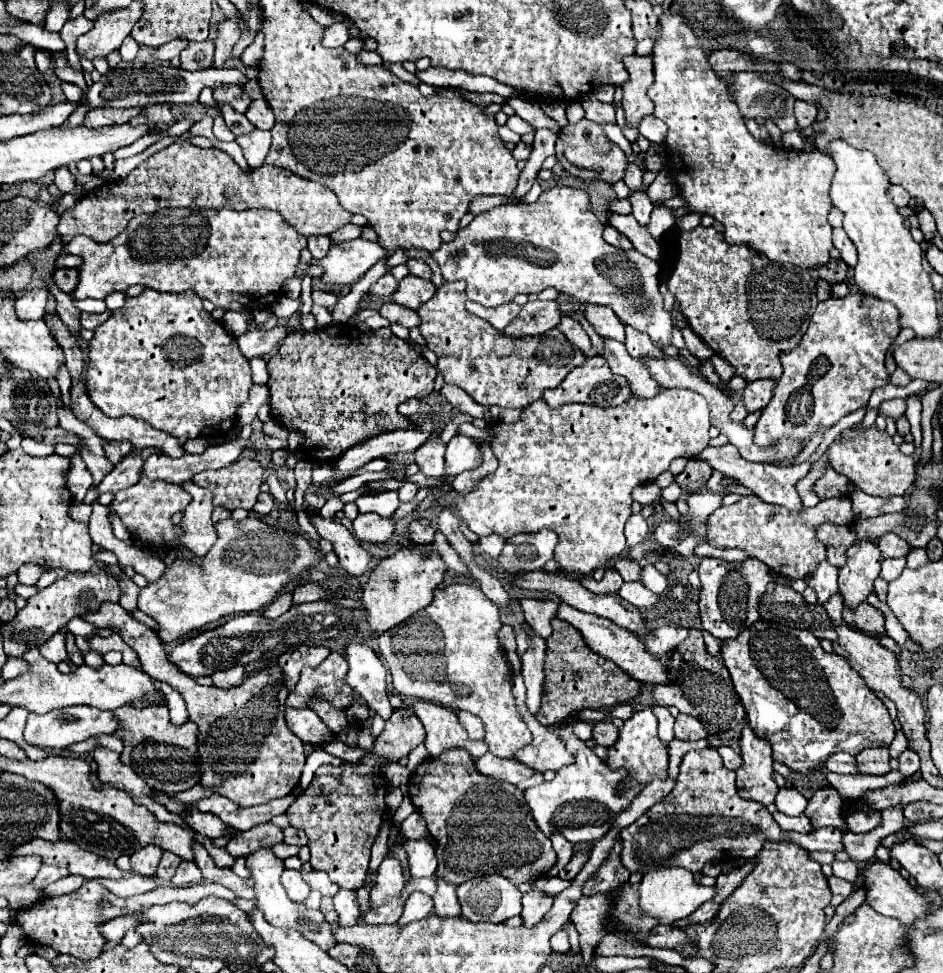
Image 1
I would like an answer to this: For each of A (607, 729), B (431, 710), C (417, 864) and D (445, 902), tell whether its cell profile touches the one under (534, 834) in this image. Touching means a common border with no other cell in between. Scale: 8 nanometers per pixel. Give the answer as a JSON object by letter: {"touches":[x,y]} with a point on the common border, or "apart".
{"A":"apart","B":{"touches":[455,748]},"C":{"touches":[436,860]},"D":{"touches":[446,879]}}

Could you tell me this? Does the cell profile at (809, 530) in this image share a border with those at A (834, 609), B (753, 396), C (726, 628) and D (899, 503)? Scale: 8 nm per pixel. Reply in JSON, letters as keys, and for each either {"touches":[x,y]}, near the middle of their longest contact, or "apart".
{"A":"apart","B":"apart","C":{"touches":[764,564]},"D":{"touches":[852,507]}}

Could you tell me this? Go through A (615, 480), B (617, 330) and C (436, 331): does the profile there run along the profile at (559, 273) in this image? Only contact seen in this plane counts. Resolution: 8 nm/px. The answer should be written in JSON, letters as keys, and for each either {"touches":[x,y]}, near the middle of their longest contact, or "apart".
{"A":"apart","B":{"touches":[606,307]},"C":{"touches":[460,280]}}

